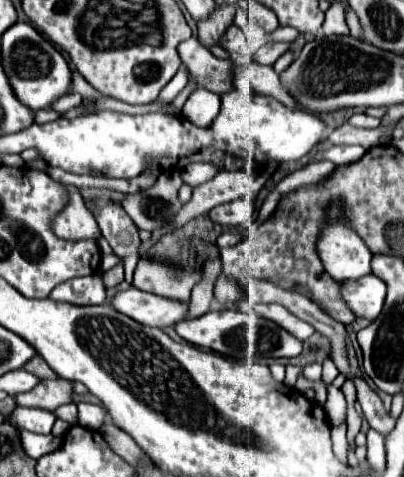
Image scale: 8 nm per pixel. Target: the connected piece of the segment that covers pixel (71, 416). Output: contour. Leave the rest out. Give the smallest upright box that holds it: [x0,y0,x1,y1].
[54,403,78,425]

